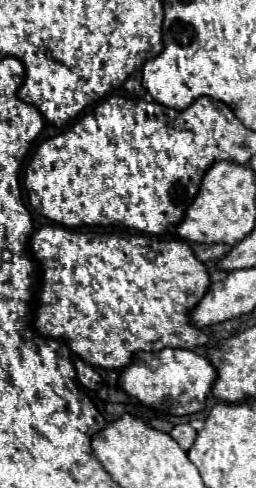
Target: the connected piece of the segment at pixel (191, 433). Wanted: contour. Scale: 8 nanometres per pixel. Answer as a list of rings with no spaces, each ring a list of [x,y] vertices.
[[[177,424],[173,430],[171,430],[171,438],[183,448],[183,450],[189,450],[193,440],[195,440],[197,432],[189,426],[189,424]]]

